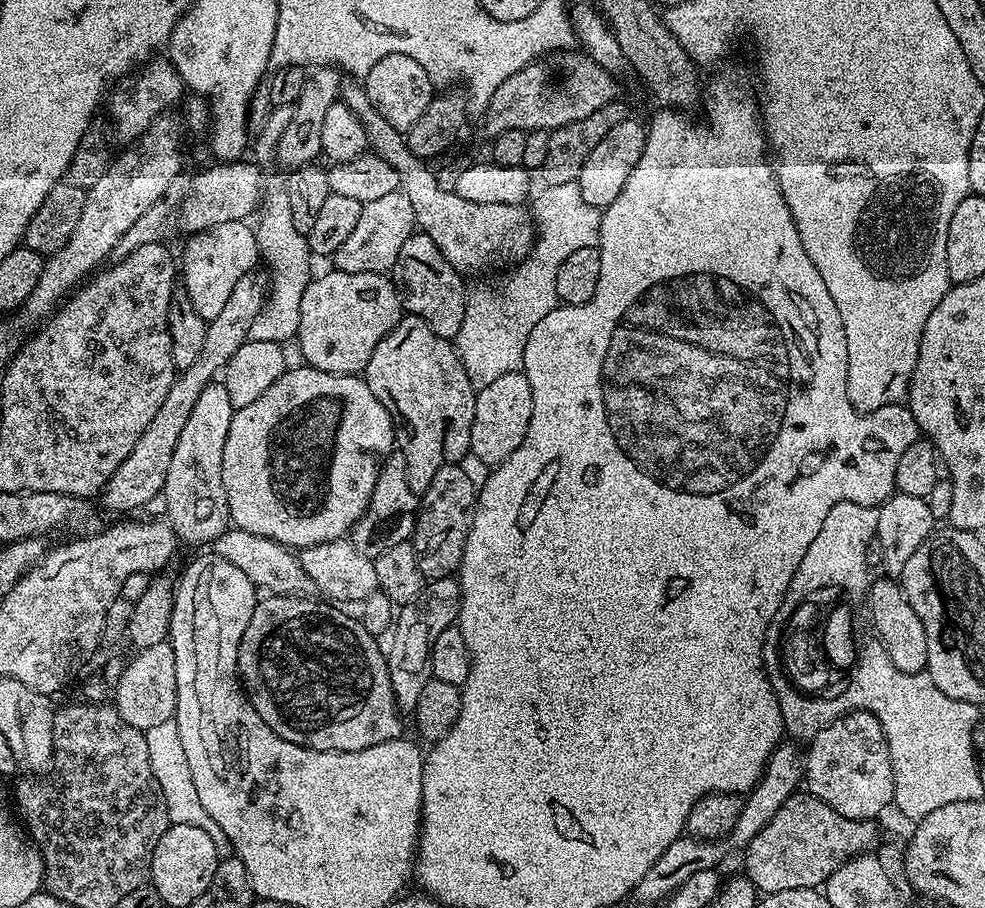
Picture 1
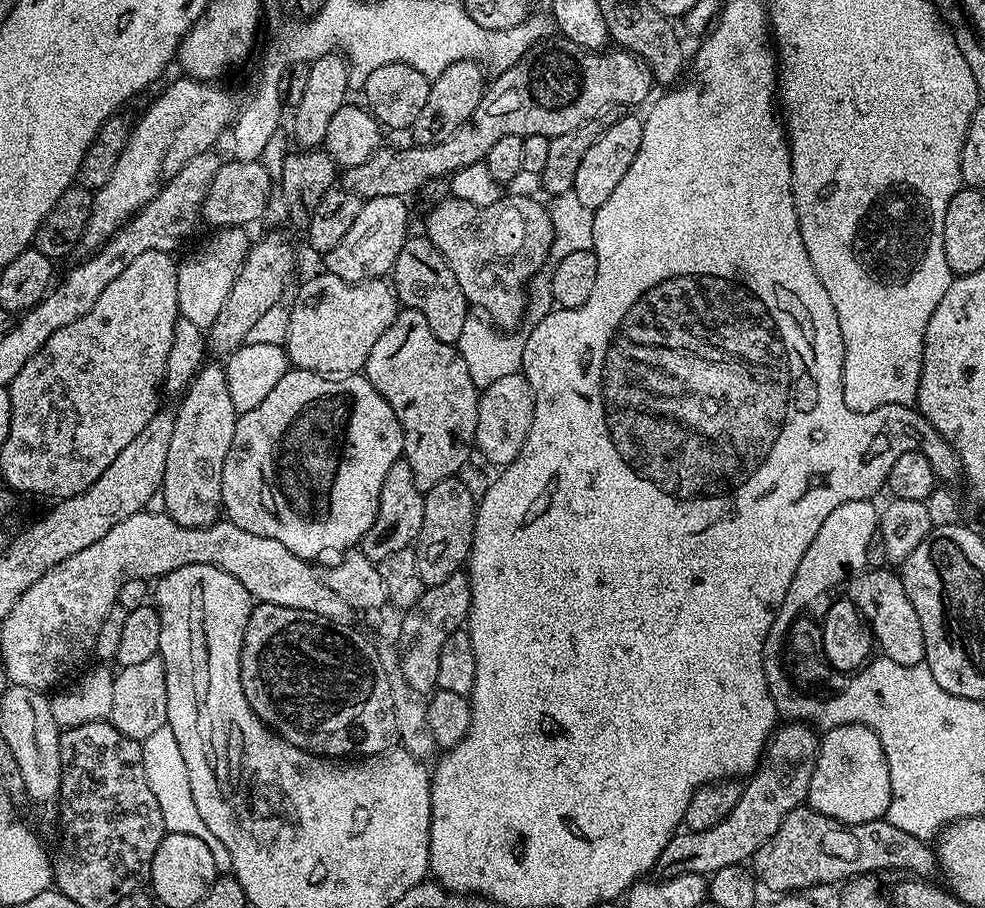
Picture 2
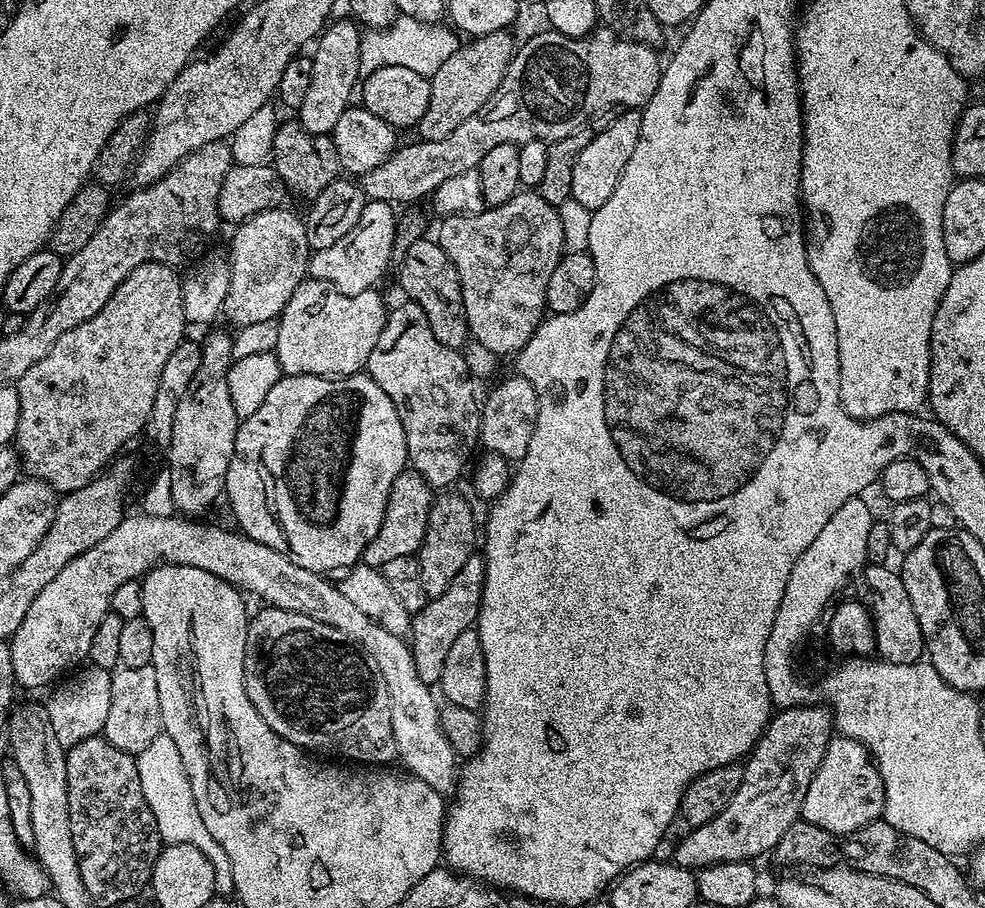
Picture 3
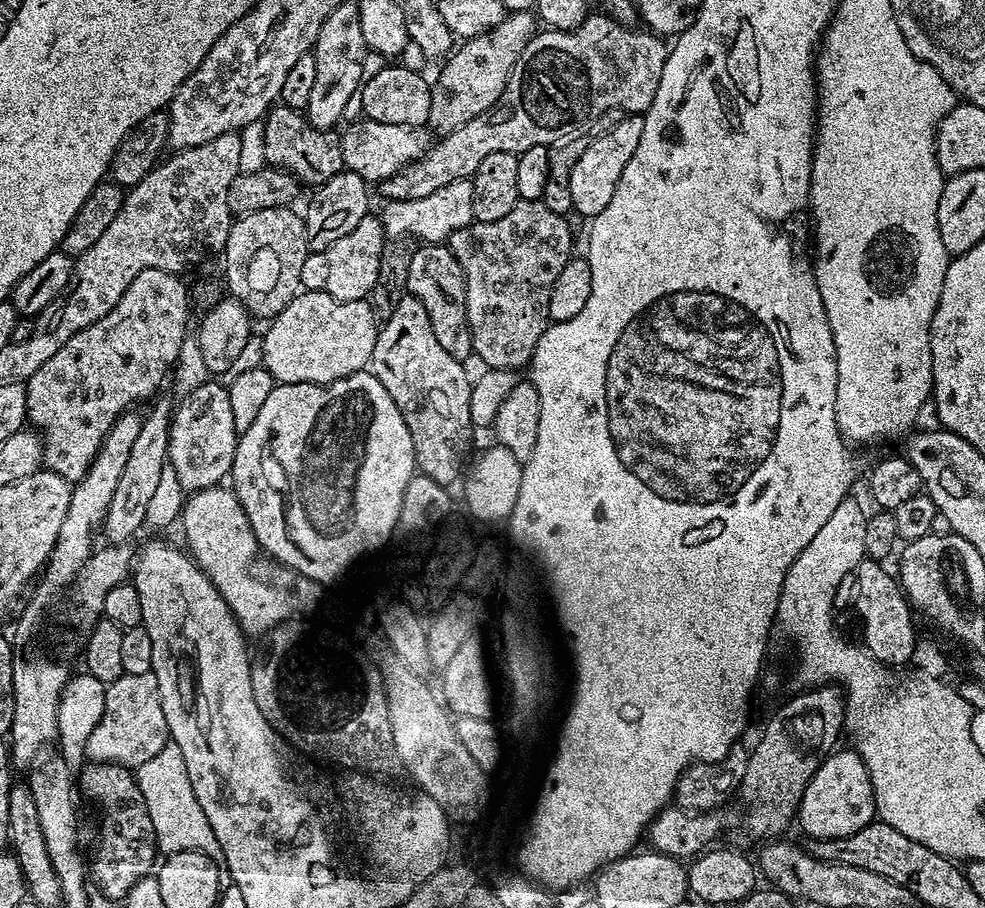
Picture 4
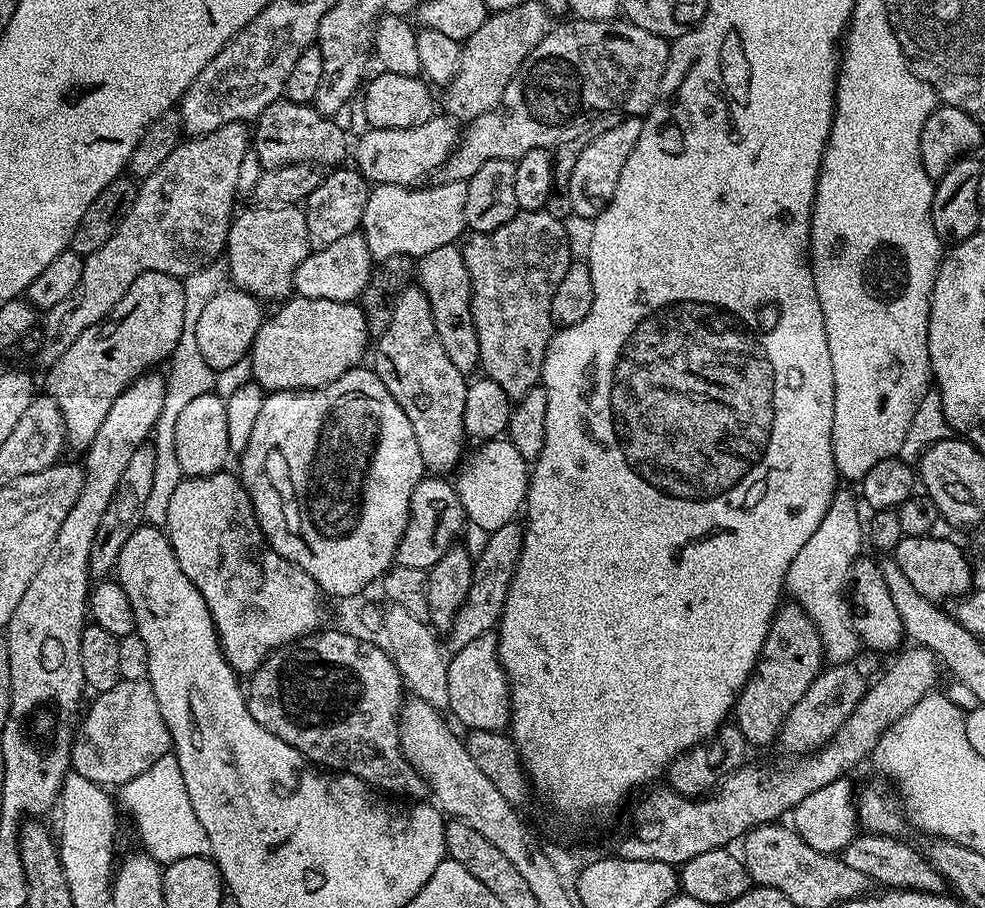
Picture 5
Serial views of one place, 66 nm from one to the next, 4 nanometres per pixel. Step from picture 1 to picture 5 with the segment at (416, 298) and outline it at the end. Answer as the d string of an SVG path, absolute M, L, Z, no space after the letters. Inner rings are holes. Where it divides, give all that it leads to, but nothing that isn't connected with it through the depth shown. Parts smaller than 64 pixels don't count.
M456 244L430 250L430 254L415 261L414 280L430 302L430 310L434 314L434 330L438 330L438 342L442 342L442 350L446 350L450 362L454 362L454 366L458 366L462 373L477 371L480 351L472 317L472 283L466 270L463 251Z

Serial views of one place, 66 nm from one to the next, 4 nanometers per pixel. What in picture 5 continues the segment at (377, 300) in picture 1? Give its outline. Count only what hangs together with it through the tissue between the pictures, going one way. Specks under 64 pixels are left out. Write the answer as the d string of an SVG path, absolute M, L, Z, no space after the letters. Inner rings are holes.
M293 295L291 299L289 299L287 302L281 303L277 308L280 309L278 309L272 317L269 315L267 319L263 321L263 324L257 332L257 336L253 340L250 351L252 358L252 380L268 392L285 392L286 390L296 390L297 388L312 388L312 380L320 380L324 384L334 382L338 378L342 378L342 374L346 374L352 368L357 367L357 365L363 361L360 359L363 358L364 351L366 351L367 348L369 351L370 337L368 335L368 323L364 317L363 307L361 307L359 303L330 302L329 300L323 300L322 298L306 298L305 296Z

